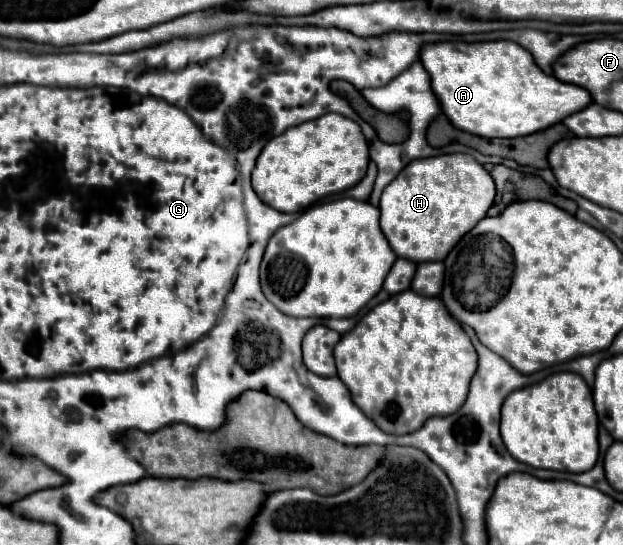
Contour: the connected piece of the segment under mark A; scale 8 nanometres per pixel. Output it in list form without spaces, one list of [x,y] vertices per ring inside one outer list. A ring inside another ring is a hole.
[[[495,40],[495,42],[437,42],[425,44],[419,56],[421,64],[431,76],[431,86],[443,114],[451,120],[451,124],[459,130],[485,136],[485,138],[517,138],[529,136],[541,130],[547,130],[559,122],[563,122],[569,114],[583,110],[591,98],[589,92],[581,86],[565,84],[555,76],[537,70],[533,56],[523,48],[509,40]]]

